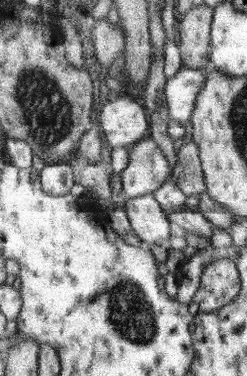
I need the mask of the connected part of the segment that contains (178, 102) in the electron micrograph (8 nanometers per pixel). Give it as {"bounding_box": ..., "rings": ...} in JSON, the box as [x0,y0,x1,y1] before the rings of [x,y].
{"bounding_box":[165,67,208,125],"rings":[[[183,67],[173,77],[168,79],[165,89],[165,98],[169,108],[169,117],[177,121],[180,125],[192,122],[192,116],[198,99],[201,87],[206,83],[208,77],[208,69],[195,69],[191,67]]]}

